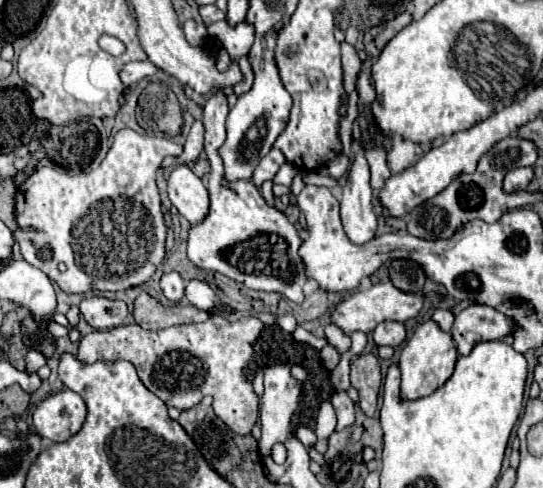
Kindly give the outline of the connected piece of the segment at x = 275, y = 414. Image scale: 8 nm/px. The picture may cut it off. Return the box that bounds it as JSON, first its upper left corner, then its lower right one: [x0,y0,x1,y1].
[259,365,301,457]

